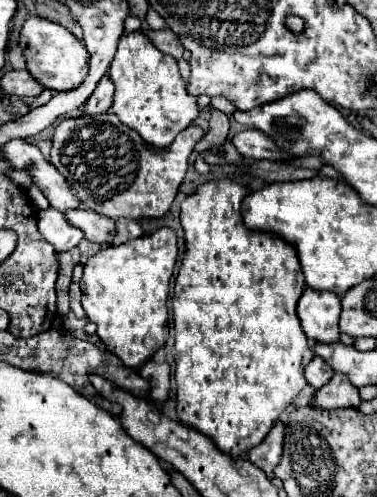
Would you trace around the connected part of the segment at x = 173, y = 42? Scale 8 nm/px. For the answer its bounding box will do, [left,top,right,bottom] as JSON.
[141,25,185,59]

